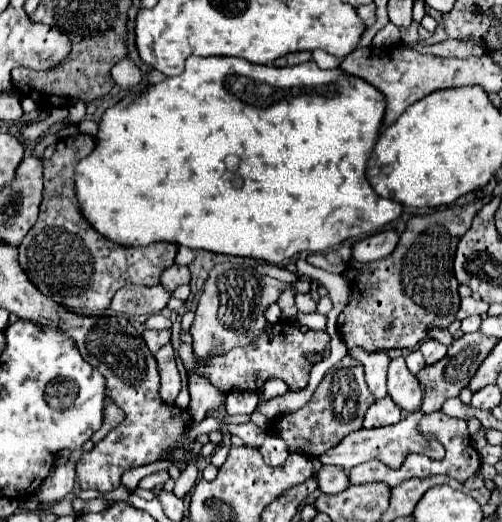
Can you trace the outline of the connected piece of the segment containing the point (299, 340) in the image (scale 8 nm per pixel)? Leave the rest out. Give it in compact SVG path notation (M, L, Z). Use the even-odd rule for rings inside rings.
M281 319L277 323L267 323L267 329L255 337L249 345L245 347L235 347L227 351L225 355L215 355L209 359L197 359L195 351L191 345L181 343L179 345L179 357L185 365L187 371L195 371L209 379L221 393L231 393L231 391L261 391L263 385L271 379L283 379L291 391L303 389L309 381L309 371L313 367L313 361L305 359L307 355L323 355L331 337L325 331L311 331L301 333L301 329L289 321Z

